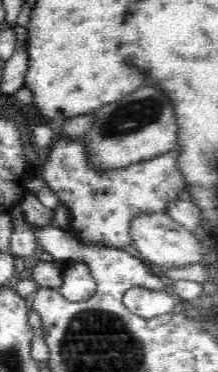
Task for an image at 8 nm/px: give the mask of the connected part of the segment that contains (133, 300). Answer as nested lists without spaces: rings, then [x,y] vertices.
[[[132,286],[125,292],[124,305],[141,318],[155,318],[169,314],[175,306],[175,300],[169,291],[156,292],[141,286]]]

